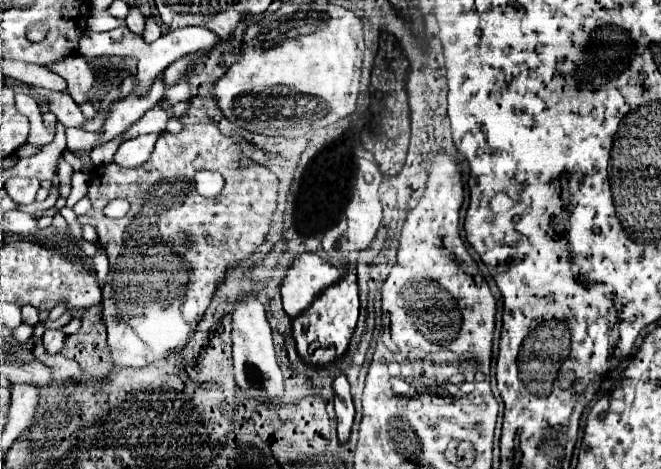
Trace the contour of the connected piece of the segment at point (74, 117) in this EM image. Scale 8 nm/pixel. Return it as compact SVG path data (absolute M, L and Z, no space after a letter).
M34 88L36 94L40 94L42 98L46 98L50 102L50 110L56 114L56 118L64 124L64 126L72 126L72 128L82 128L82 124L86 122L84 114L80 112L78 104L72 102L70 94L60 94L60 92L50 92L50 90L42 90L42 88Z

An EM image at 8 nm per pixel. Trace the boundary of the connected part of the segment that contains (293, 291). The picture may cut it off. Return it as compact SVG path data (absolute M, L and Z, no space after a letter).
M302 254L290 266L280 288L286 314L290 318L300 316L312 306L318 294L330 286L336 286L340 280L342 272L338 268L324 262L316 254Z

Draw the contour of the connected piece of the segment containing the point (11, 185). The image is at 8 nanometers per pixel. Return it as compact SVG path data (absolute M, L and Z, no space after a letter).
M11 177L6 180L5 186L8 194L18 204L32 204L36 199L40 181L35 178Z

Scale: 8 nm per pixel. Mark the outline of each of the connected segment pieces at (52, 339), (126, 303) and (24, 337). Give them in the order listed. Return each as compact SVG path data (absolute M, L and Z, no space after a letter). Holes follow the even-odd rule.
M48 328L48 330L44 332L42 340L44 340L46 350L48 350L50 354L54 354L54 352L60 352L60 350L62 350L64 340L66 340L66 334L62 332L62 328Z
M192 124L192 133L187 133L187 127L184 127L178 134L167 131L160 134L152 158L138 168L126 170L114 162L94 168L90 174L88 194L92 200L92 210L80 218L80 222L90 222L94 228L98 226L102 246L106 248L110 260L108 280L102 288L102 318L108 328L108 350L114 362L110 374L116 374L128 366L146 366L154 360L162 360L176 348L184 348L188 344L212 300L218 282L240 262L238 256L254 256L258 246L266 240L278 206L278 178L266 166L248 160L240 146L232 138L224 136L214 124ZM200 170L218 170L224 176L226 186L218 196L204 198L196 192L194 174ZM112 198L124 198L130 202L130 212L124 218L108 220L108 216L104 216L104 206ZM182 232L192 236L192 246L184 246L180 238ZM144 284L152 284L150 294L154 290L154 300L144 298L148 296L148 286ZM156 284L186 286L170 286L170 290L162 294Z
M22 323L17 328L13 329L12 337L19 343L26 343L34 334L34 327Z

